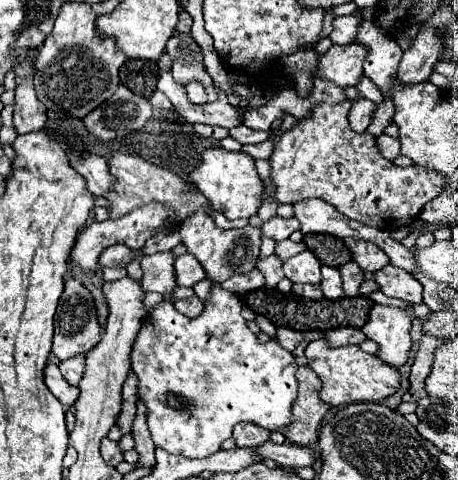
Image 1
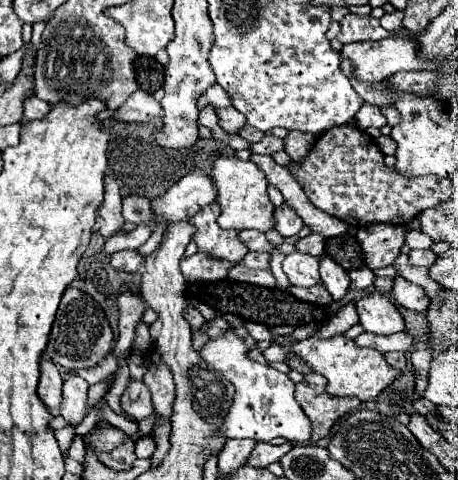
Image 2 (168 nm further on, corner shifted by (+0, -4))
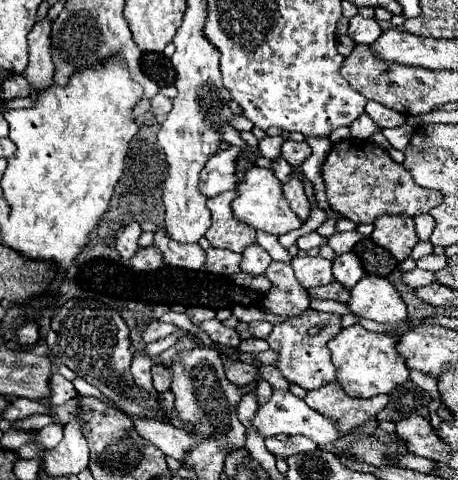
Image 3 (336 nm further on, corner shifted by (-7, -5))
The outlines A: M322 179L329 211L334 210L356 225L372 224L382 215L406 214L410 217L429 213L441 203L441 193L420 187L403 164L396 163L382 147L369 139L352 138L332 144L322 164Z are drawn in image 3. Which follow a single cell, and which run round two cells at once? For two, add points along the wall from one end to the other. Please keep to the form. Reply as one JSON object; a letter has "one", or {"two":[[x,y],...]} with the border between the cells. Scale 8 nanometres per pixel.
{"A":"one"}

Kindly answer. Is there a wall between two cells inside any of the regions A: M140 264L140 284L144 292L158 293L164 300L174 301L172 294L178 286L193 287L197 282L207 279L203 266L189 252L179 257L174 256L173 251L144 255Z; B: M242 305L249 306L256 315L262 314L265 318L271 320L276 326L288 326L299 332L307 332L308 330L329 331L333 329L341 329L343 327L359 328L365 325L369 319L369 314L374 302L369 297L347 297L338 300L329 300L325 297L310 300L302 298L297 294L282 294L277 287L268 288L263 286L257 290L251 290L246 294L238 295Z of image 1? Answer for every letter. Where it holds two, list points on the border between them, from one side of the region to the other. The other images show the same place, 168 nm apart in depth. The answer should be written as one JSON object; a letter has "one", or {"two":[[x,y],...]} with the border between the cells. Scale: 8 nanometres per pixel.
{"A":{"two":[[176,257],[173,266],[177,286]]},"B":"one"}

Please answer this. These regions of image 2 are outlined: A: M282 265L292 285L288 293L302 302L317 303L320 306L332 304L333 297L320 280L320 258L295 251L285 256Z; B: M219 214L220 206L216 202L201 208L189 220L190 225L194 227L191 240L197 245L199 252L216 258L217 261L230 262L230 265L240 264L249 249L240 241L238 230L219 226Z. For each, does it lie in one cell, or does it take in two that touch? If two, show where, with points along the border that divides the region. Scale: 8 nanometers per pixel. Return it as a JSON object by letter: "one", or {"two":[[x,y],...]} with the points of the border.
{"A":{"two":[[320,283],[309,286],[292,285]]},"B":"one"}

